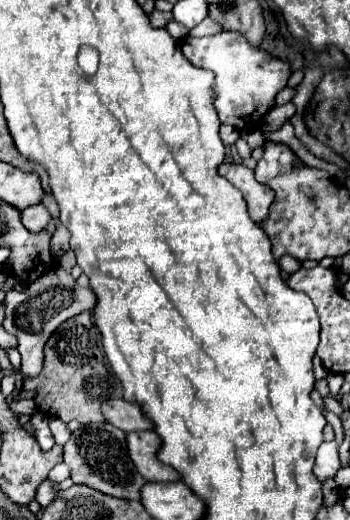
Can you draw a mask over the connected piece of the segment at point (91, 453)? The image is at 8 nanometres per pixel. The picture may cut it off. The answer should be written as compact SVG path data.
M93 424L75 430L63 446L63 464L71 468L71 480L75 484L91 486L109 496L139 500L139 490L145 484L145 478L139 476L125 452L125 432L111 424Z

